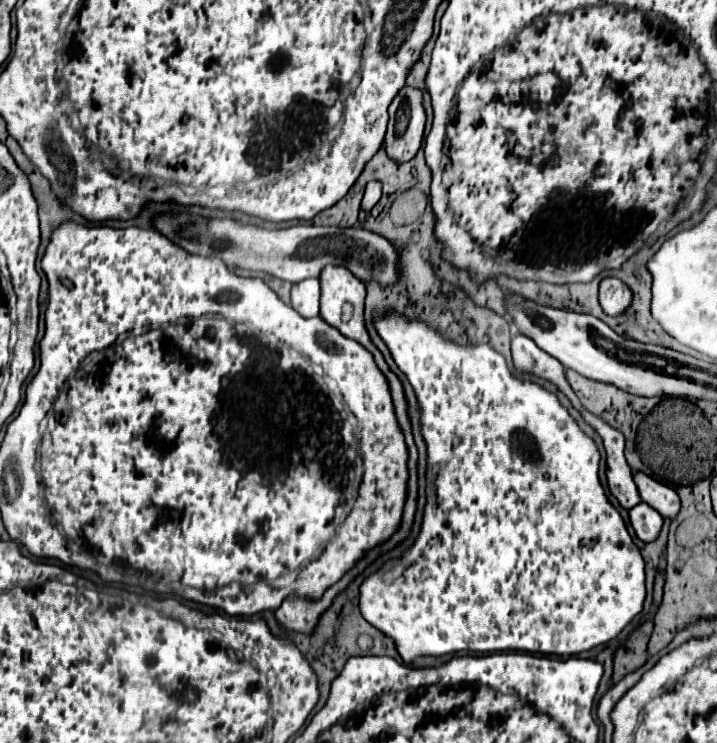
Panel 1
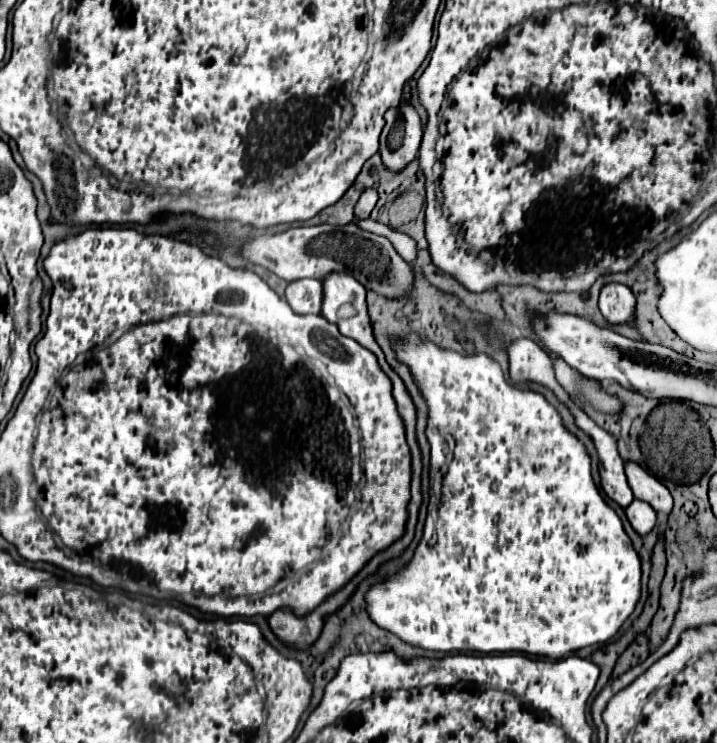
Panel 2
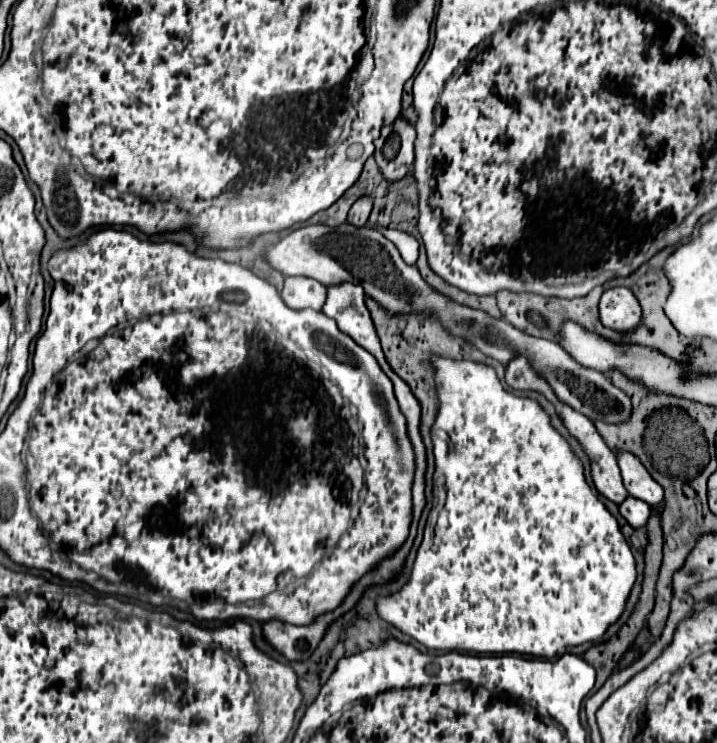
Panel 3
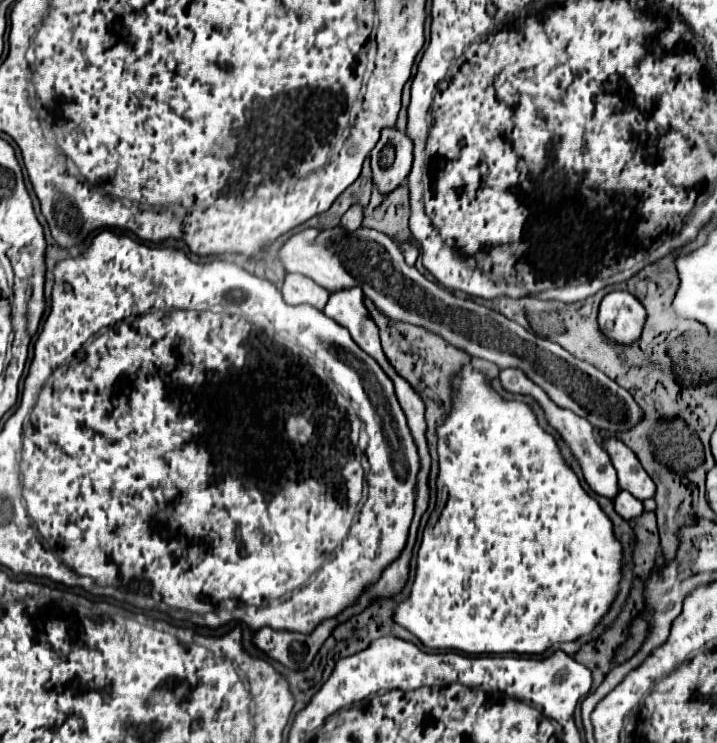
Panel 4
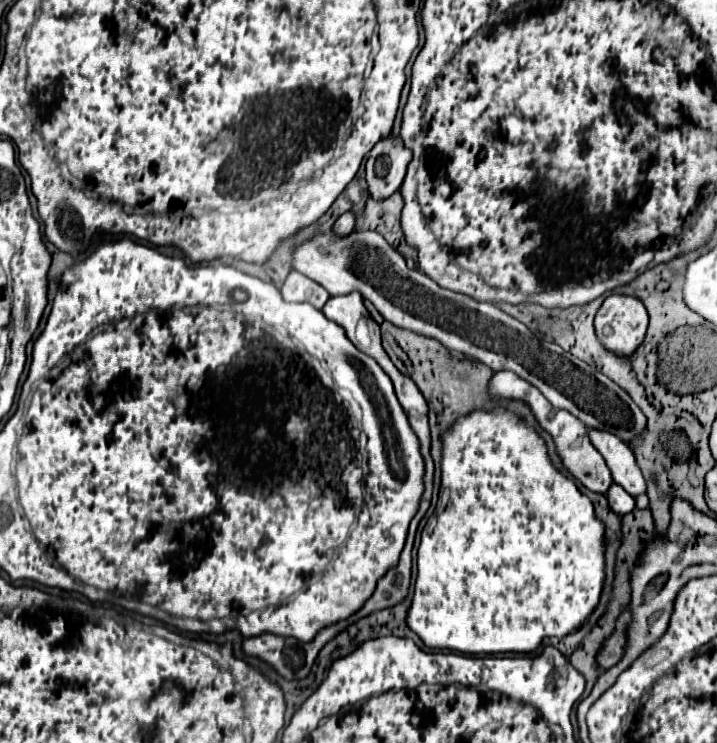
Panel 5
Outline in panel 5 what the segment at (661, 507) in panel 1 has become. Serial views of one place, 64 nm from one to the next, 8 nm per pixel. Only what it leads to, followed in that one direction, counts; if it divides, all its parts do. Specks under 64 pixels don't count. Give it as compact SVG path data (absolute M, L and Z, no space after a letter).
M588 428L588 438L590 438L592 446L606 460L606 464L608 464L608 468L612 472L612 480L616 484L620 484L630 496L646 494L644 476L642 476L642 472L640 472L640 468L636 464L634 452L630 450L630 446L626 442L620 442L610 432L594 430L594 428Z

